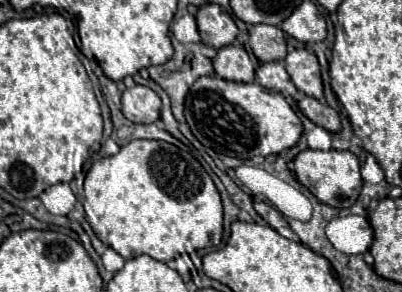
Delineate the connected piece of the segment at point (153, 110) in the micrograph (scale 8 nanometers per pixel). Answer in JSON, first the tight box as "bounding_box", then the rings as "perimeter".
{"bounding_box":[121,84,161,124],"perimeter":[[[135,84],[133,88],[127,88],[121,98],[121,110],[125,118],[137,124],[151,124],[159,118],[161,110],[161,98],[147,86]]]}

